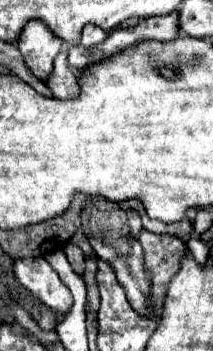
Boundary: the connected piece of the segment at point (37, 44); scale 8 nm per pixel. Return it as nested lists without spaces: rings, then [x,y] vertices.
[[[30,21],[18,39],[18,49],[24,55],[26,65],[40,81],[50,77],[52,63],[60,47],[62,41],[44,23],[38,21]]]

